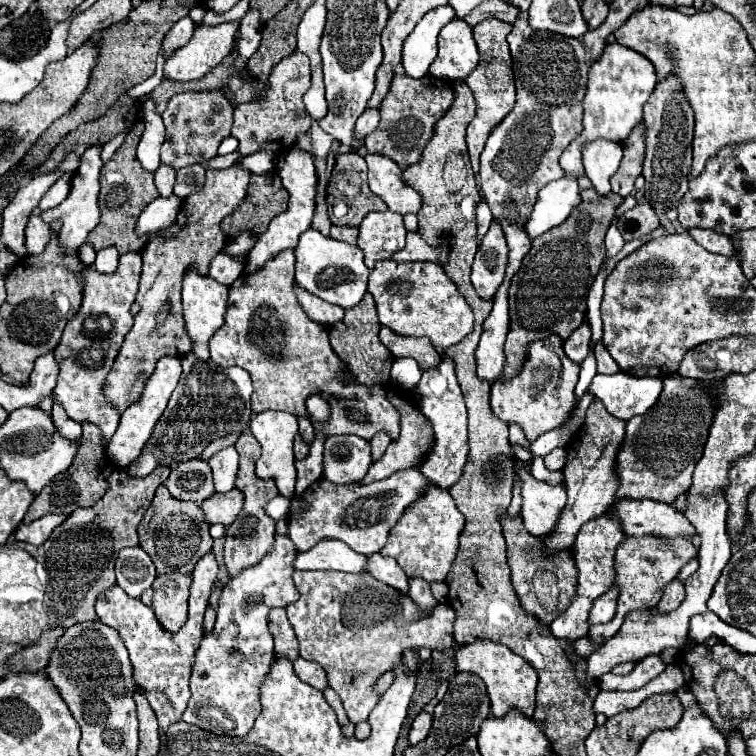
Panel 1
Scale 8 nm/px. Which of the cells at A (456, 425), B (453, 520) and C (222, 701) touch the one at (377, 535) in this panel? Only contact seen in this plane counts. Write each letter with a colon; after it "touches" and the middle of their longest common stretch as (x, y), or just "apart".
A: touches (426, 477)
B: touches (404, 513)
C: touches (293, 543)

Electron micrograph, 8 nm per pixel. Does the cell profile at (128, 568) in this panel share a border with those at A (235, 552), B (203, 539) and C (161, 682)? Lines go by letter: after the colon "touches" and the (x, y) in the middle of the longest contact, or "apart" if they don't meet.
A: apart
B: touches (149, 557)
C: touches (125, 592)

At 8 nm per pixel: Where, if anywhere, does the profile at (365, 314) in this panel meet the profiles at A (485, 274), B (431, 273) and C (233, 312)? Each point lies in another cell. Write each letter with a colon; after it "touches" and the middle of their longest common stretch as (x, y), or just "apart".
A: apart
B: touches (374, 304)
C: touches (347, 364)

